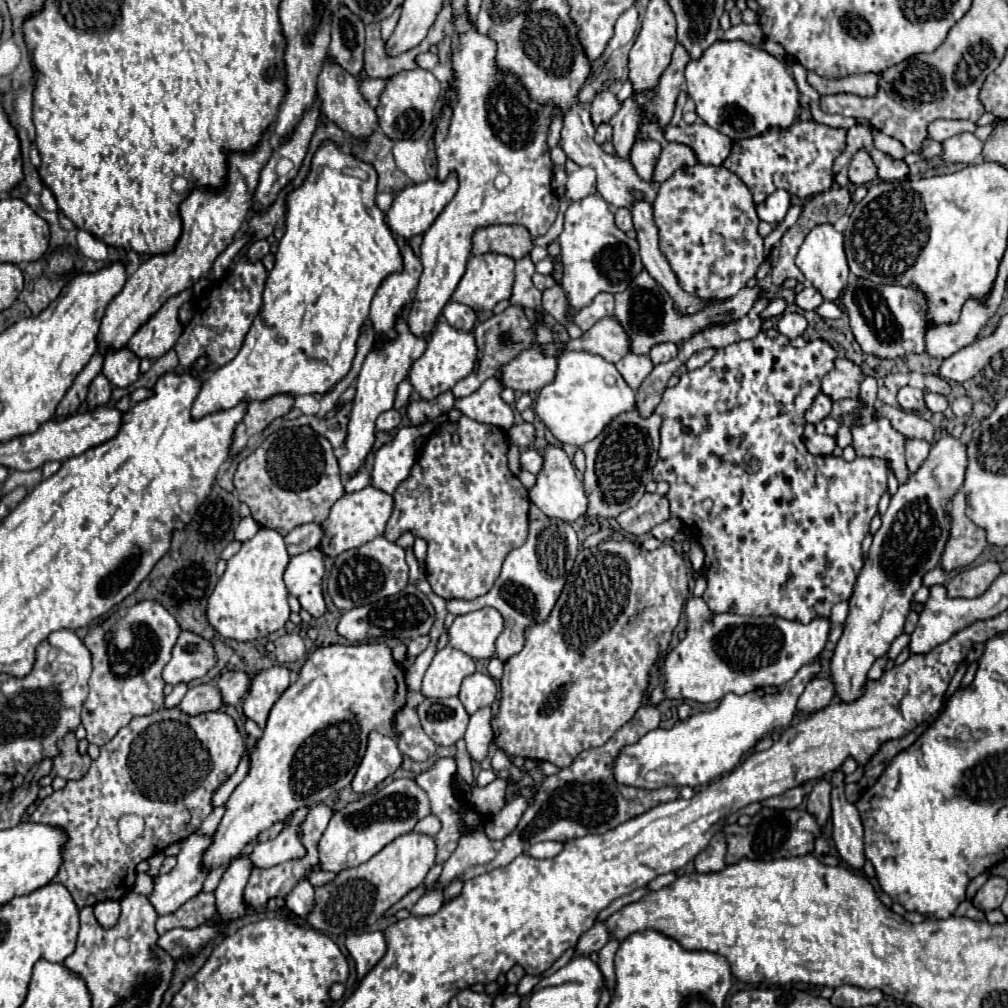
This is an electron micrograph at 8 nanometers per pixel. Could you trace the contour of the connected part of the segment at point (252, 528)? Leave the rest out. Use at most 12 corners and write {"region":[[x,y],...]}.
{"region":[[252,516],[244,518],[236,528],[236,540],[250,540],[258,532]]}

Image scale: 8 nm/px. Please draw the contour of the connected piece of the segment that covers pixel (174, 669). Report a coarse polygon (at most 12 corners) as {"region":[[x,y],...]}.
{"region":[[182,632],[162,670],[165,696],[178,682],[202,678],[214,666],[214,648]]}

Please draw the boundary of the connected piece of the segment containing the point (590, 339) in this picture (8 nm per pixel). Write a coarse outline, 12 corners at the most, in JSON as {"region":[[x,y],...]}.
{"region":[[602,318],[564,352],[600,354],[616,364],[630,342],[614,318]]}

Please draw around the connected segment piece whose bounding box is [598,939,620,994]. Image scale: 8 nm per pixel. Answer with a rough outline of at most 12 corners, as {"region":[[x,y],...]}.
{"region":[[612,939],[598,953],[598,965],[611,994],[615,987],[614,956]]}

